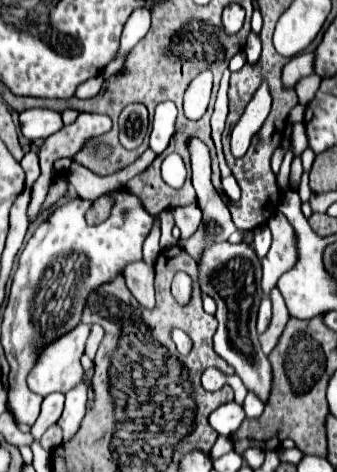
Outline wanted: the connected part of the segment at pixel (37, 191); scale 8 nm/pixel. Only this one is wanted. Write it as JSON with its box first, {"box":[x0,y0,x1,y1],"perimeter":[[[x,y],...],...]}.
{"box":[28,114,112,224],"perimeter":[[[80,114],[74,124],[64,126],[62,130],[58,130],[56,134],[52,134],[50,138],[44,140],[44,144],[42,144],[42,148],[40,148],[40,152],[38,152],[38,156],[40,156],[41,174],[40,178],[38,178],[38,180],[34,182],[34,186],[32,186],[32,196],[30,196],[30,204],[28,204],[28,222],[30,222],[30,224],[36,220],[36,216],[38,216],[38,212],[40,212],[40,206],[42,206],[42,202],[44,202],[44,198],[46,198],[48,184],[50,184],[50,180],[52,180],[54,162],[60,160],[60,158],[74,158],[74,156],[84,148],[84,144],[86,144],[88,140],[106,134],[110,128],[112,128],[112,120],[110,120],[108,116],[104,116],[104,114]]]}

